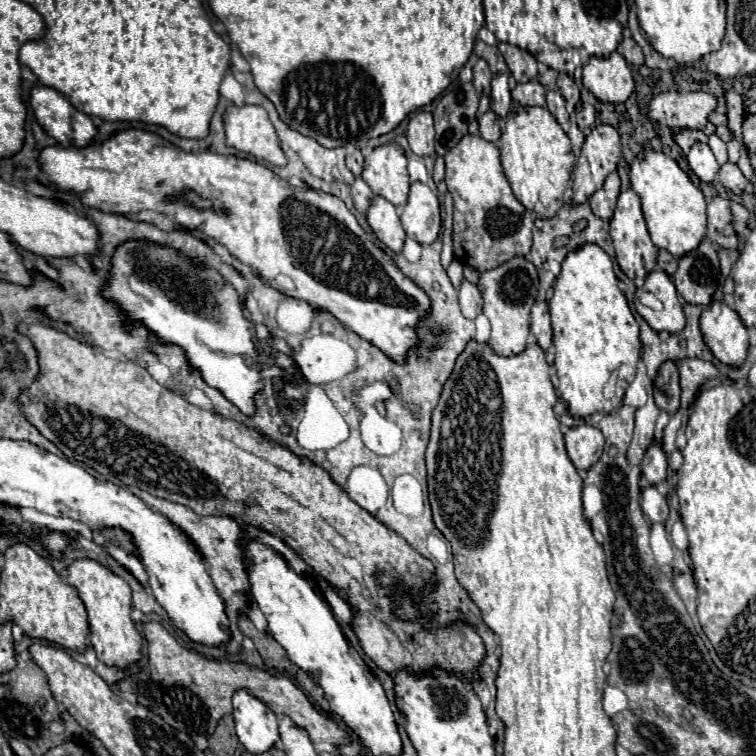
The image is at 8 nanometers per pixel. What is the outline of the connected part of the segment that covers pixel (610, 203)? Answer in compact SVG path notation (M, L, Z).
M610 173L606 177L606 181L604 181L604 187L598 189L588 199L588 205L590 205L592 213L596 217L600 217L602 221L610 221L612 215L614 215L618 193L620 193L620 177L618 177L618 173Z

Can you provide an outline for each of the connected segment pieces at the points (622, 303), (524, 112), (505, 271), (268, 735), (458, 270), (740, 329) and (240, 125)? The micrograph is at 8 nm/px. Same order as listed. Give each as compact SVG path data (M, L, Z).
M588 243L572 253L562 263L562 271L554 283L554 297L550 301L553 345L556 347L556 373L560 379L558 393L568 405L572 417L590 419L594 413L612 413L622 407L626 387L636 377L636 365L640 361L640 337L638 323L628 307L626 297L618 289L618 279L612 269L612 259L596 245Z
M522 107L520 111L506 117L506 127L502 131L500 139L502 147L502 167L508 177L508 183L514 191L514 197L530 211L536 211L542 219L550 219L556 215L556 211L564 205L564 193L570 181L570 171L574 165L574 153L570 149L570 139L564 131L560 131L560 125L552 115L548 115L548 109L544 107Z
M514 257L508 263L502 263L496 269L484 271L478 281L478 289L484 297L484 315L490 319L492 335L490 335L490 347L496 355L510 357L518 355L528 345L530 335L530 309L538 299L538 275L530 261L524 257Z
M238 689L234 693L234 709L232 717L236 723L236 735L240 743L250 753L264 753L276 745L278 737L278 721L280 717L266 707L264 701L254 697L246 689Z
M454 259L452 265L446 271L448 271L448 277L450 277L452 285L458 289L460 287L460 281L462 281L462 263L458 259Z
M714 301L702 311L700 329L704 343L722 365L740 367L744 363L750 347L748 331L738 313L724 301Z
M230 105L230 109L224 115L224 129L226 129L226 143L236 147L238 151L280 167L288 163L280 147L276 129L262 107Z

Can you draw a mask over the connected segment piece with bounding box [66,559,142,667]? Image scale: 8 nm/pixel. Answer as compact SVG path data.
M76 559L68 567L68 579L72 587L78 589L86 613L88 613L88 627L90 635L88 641L94 647L98 659L106 665L118 665L126 667L134 661L140 659L140 649L142 649L142 635L138 633L136 625L130 619L132 611L132 591L128 583L118 577L112 569L106 565L94 561L94 559Z

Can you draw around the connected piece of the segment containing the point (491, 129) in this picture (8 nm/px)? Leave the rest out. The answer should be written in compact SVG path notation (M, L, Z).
M488 111L480 117L478 123L480 123L480 137L490 141L490 143L498 143L498 139L500 139L500 121L498 121L498 117L492 111Z

